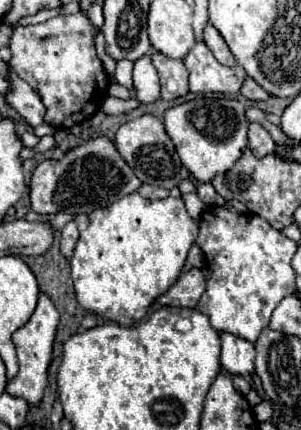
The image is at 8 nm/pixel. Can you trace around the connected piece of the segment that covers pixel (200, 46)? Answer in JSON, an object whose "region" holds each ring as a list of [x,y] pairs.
{"region":[[[197,43],[183,61],[189,69],[189,91],[193,93],[237,95],[247,79],[247,71],[241,65],[225,67],[217,63],[205,43]]]}

